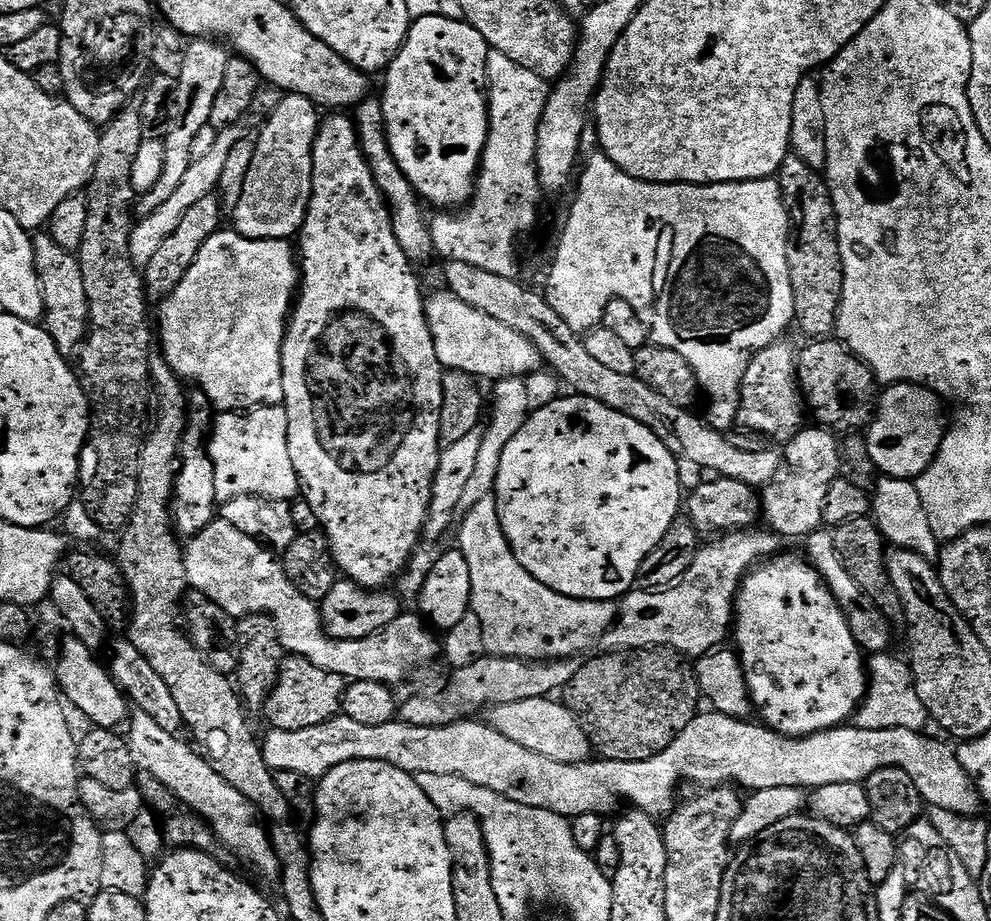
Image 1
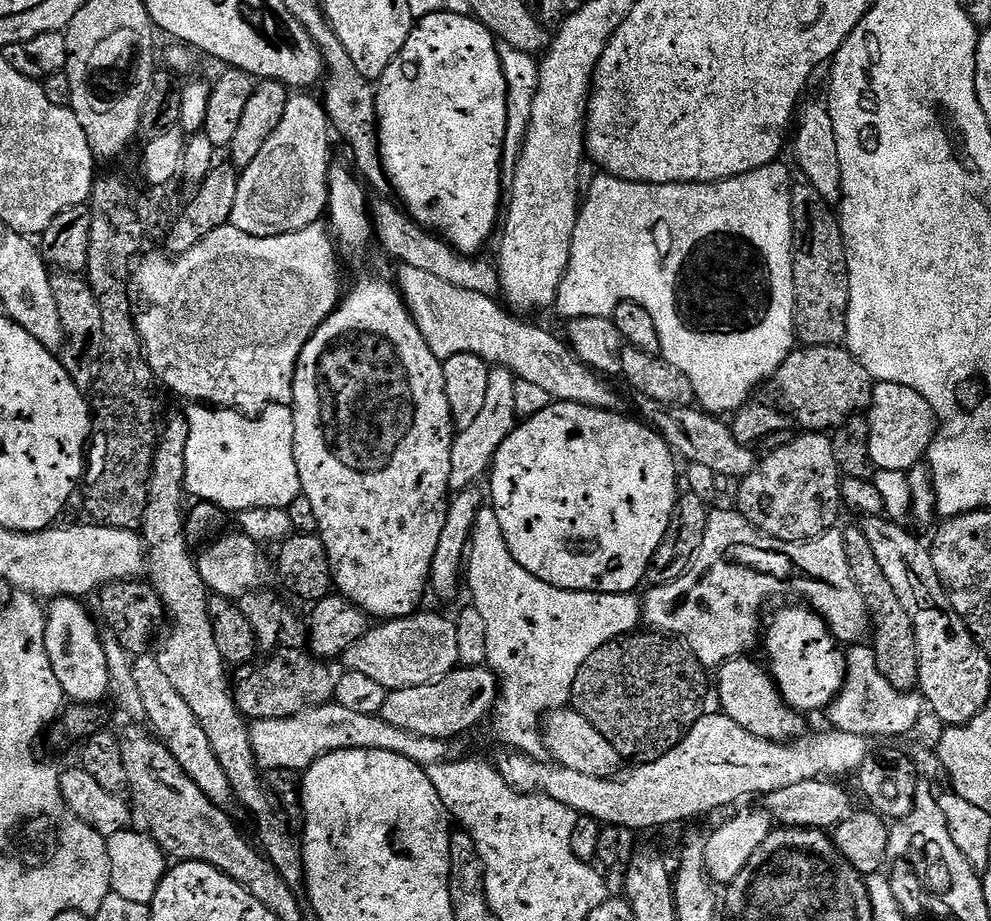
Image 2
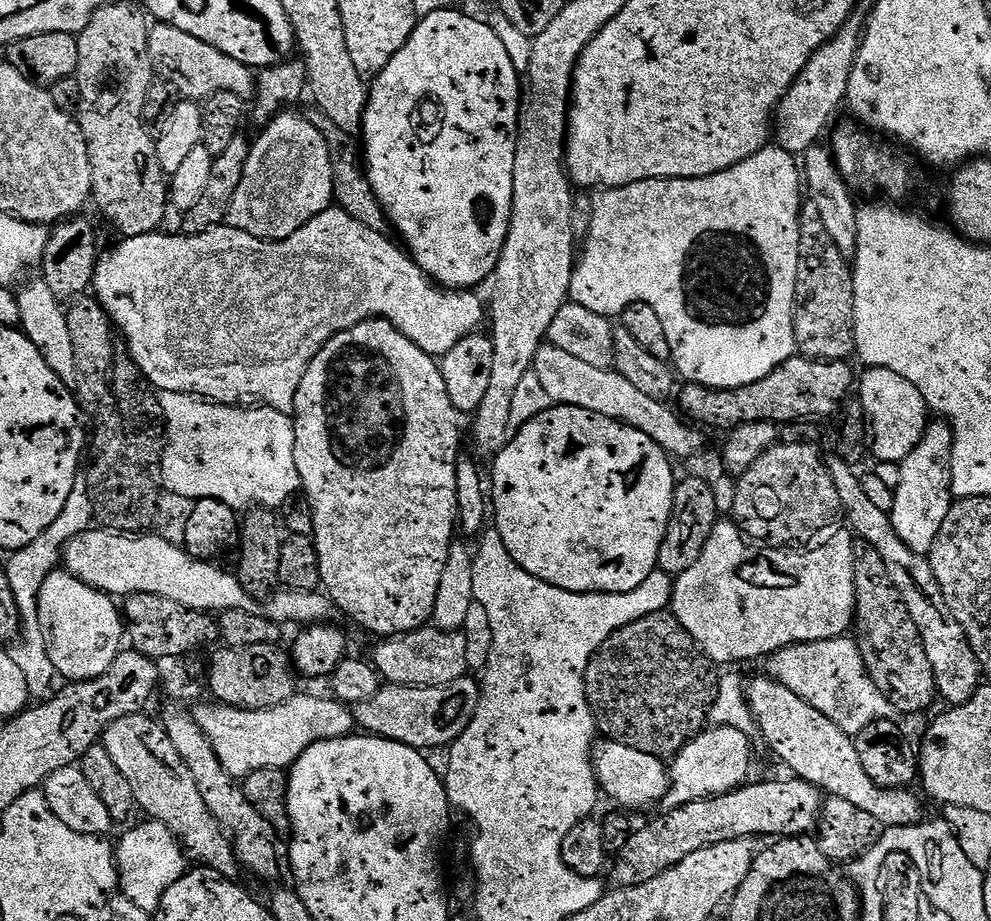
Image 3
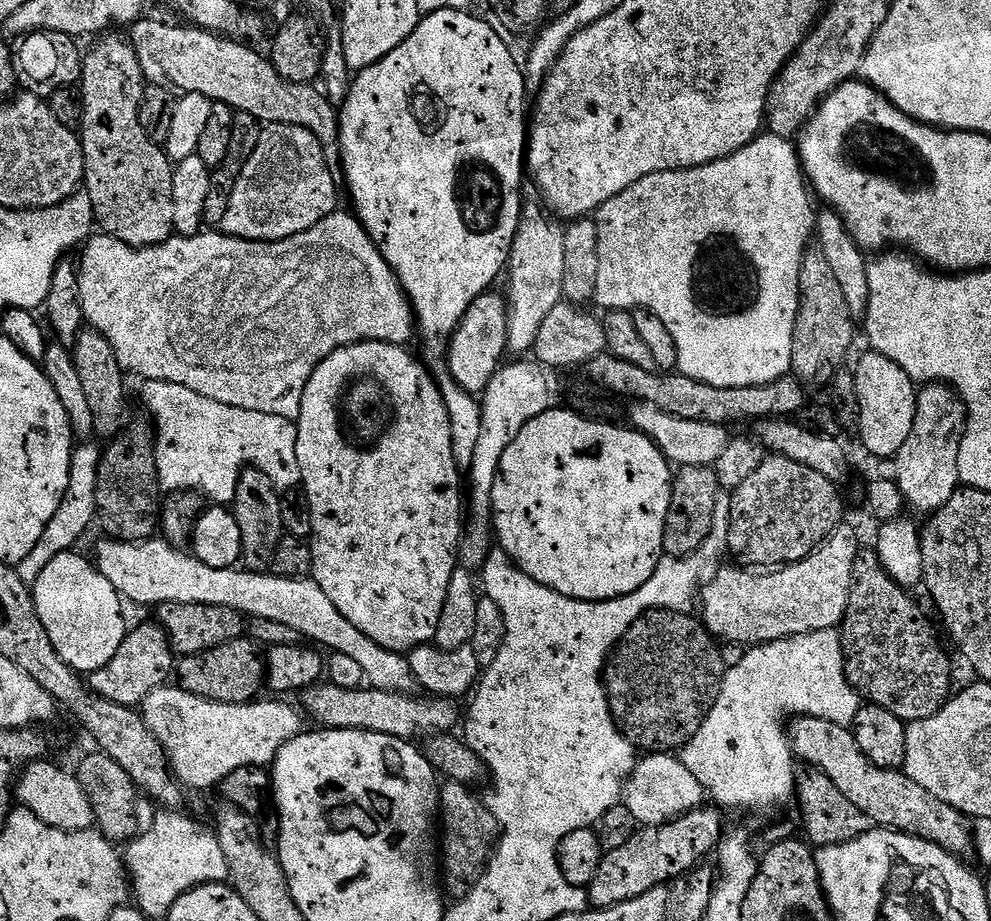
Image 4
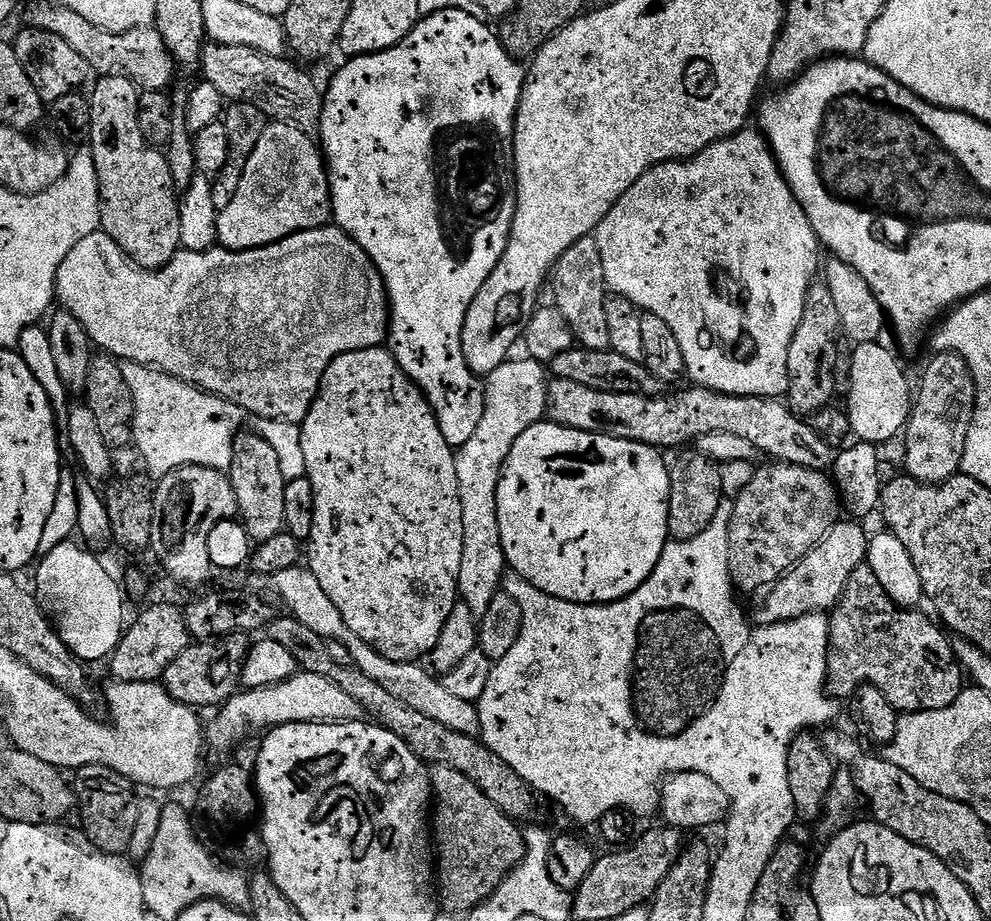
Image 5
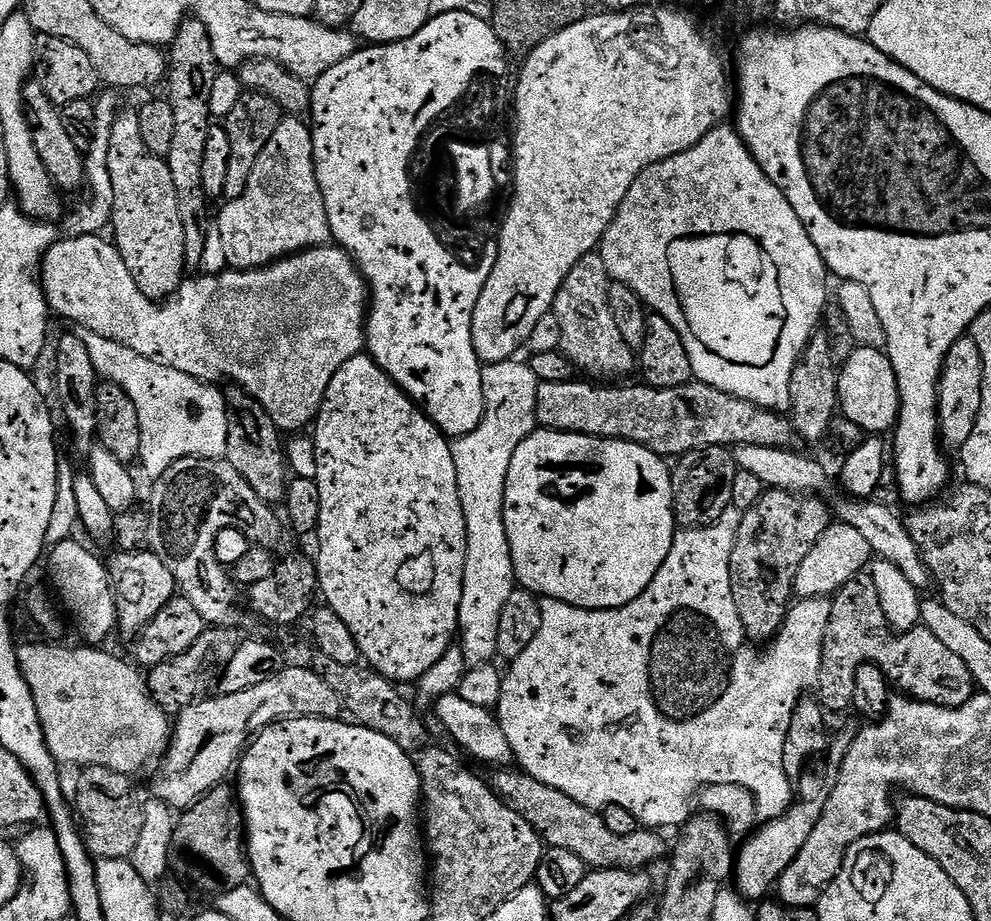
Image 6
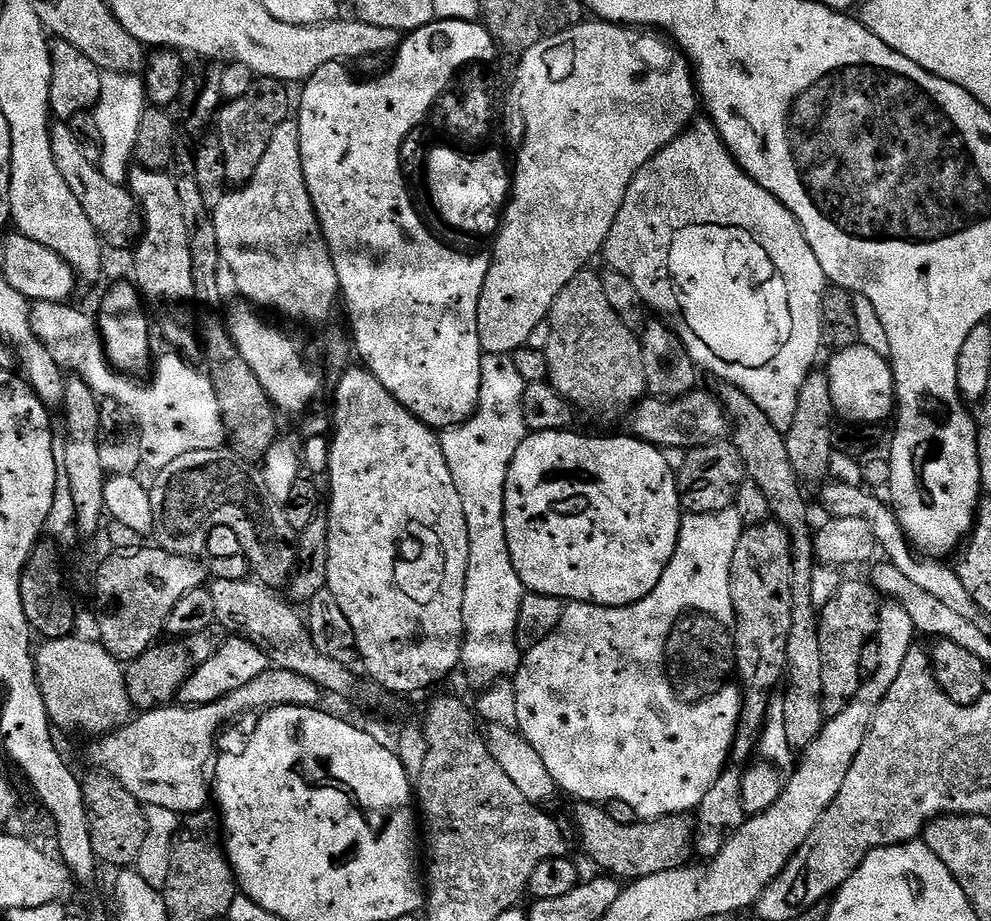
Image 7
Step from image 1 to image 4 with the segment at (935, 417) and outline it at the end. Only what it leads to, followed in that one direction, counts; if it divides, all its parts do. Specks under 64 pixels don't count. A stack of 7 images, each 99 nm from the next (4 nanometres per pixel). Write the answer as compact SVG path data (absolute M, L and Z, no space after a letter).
M871 350L865 352L854 365L860 407L860 440L873 458L894 458L898 450L902 450L906 438L910 438L910 430L914 430L918 388L898 362L890 362L890 358Z

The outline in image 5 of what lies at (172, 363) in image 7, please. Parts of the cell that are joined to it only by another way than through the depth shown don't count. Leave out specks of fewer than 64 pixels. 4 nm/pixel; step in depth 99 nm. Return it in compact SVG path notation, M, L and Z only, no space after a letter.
M126 360L120 364L120 369L134 402L130 436L148 467L149 477L159 478L186 466L231 469L232 447L237 434L245 427L244 409L221 396L203 392L170 374L159 372L157 368Z

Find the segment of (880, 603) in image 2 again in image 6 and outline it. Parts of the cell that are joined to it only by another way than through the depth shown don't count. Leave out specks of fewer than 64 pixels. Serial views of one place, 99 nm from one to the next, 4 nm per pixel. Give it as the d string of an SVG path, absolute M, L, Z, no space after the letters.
M871 575L850 578L846 586L831 597L832 609L822 646L822 666L818 696L829 713L844 712L852 704L854 674L858 666L876 664L888 676L888 683L901 693L927 704L943 708L960 708L974 695L974 681L966 662L943 644L931 630L923 626L909 632L893 632L882 614L878 589Z

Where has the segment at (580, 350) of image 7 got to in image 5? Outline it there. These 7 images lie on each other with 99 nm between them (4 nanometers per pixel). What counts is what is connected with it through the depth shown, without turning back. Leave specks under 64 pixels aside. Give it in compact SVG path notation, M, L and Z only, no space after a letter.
M595 235L574 242L574 246L566 250L566 254L556 263L550 280L550 292L551 288L552 296L556 299L553 300L554 306L571 326L575 343L590 350L611 348L609 324L606 323L606 298L610 293Z

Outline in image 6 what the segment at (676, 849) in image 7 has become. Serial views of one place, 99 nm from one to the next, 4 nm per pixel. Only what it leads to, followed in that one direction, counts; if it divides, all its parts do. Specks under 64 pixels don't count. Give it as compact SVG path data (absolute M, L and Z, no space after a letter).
M500 766L490 776L492 791L498 793L508 806L513 808L534 830L544 838L549 848L570 850L578 854L589 869L598 868L634 868L647 869L647 864L655 860L663 861L666 856L666 844L660 841L661 833L656 830L639 830L636 833L619 836L606 828L606 823L599 811L582 806L570 798L570 794L562 794L562 790L554 790L554 786L546 786L546 782L538 782L538 778L516 766Z

